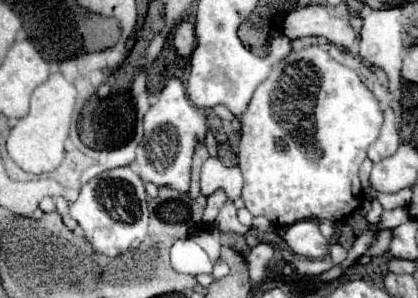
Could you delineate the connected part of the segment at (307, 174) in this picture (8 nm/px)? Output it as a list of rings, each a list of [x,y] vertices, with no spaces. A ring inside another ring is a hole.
[[[308,46],[302,50],[294,50],[278,66],[274,66],[270,76],[256,88],[246,112],[240,116],[240,122],[242,122],[242,138],[240,138],[240,150],[238,150],[238,166],[240,166],[242,176],[244,176],[242,200],[244,200],[246,208],[252,212],[252,216],[266,216],[276,226],[290,226],[294,222],[312,220],[312,218],[316,218],[316,220],[328,218],[328,220],[336,222],[336,220],[342,220],[360,208],[362,188],[360,188],[358,172],[360,172],[360,166],[366,158],[368,146],[380,136],[380,128],[384,122],[384,110],[380,108],[380,102],[376,100],[376,96],[360,80],[360,76],[354,70],[350,70],[348,66],[342,66],[336,60],[332,60],[330,54],[322,46]]]

